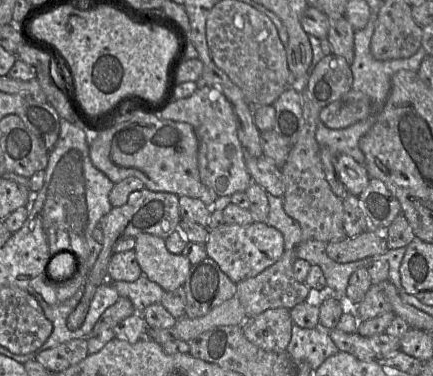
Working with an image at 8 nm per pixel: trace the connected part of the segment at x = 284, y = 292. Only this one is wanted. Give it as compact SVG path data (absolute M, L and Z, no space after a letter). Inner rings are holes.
M287 250L284 252L279 261L272 266L266 268L257 276L240 281L236 284L236 296L238 297L241 305L243 306L247 317L259 315L269 309L285 308L291 310L293 307L300 303L314 299L315 294L310 290L310 288L305 283L298 282L294 276L293 266L296 259L297 257L295 252L293 250Z

